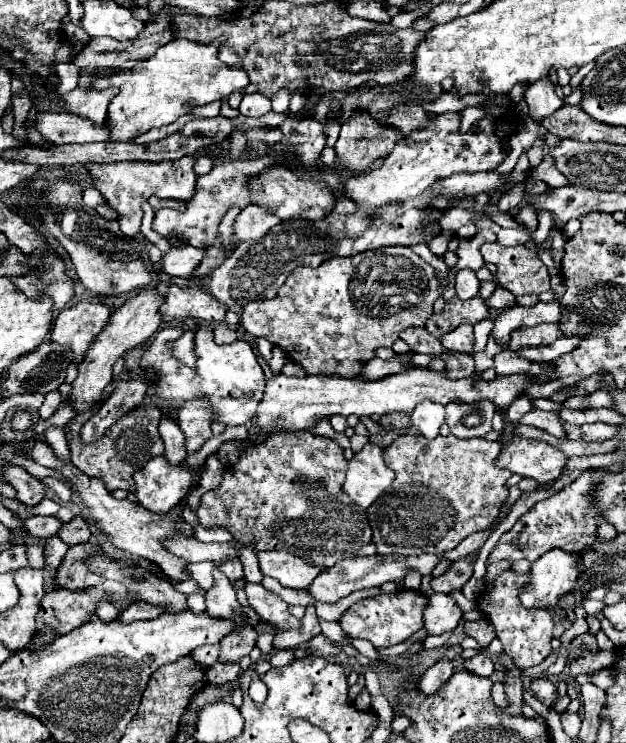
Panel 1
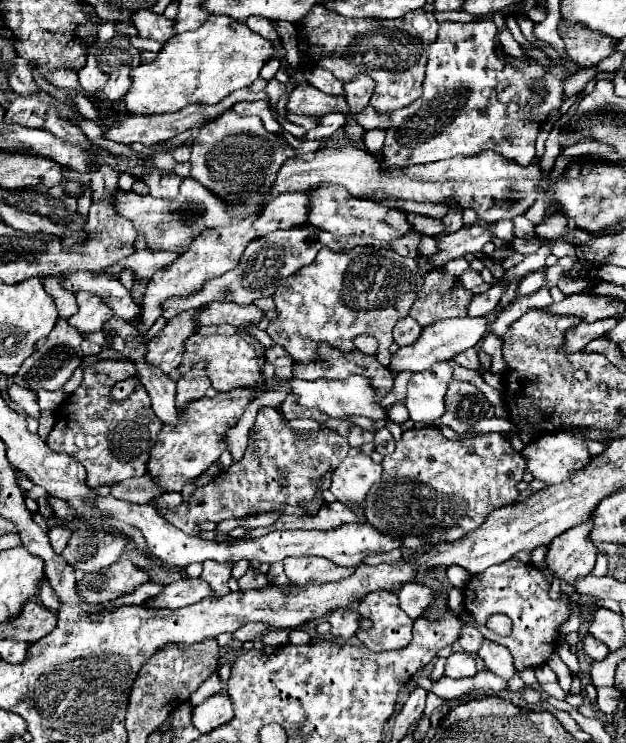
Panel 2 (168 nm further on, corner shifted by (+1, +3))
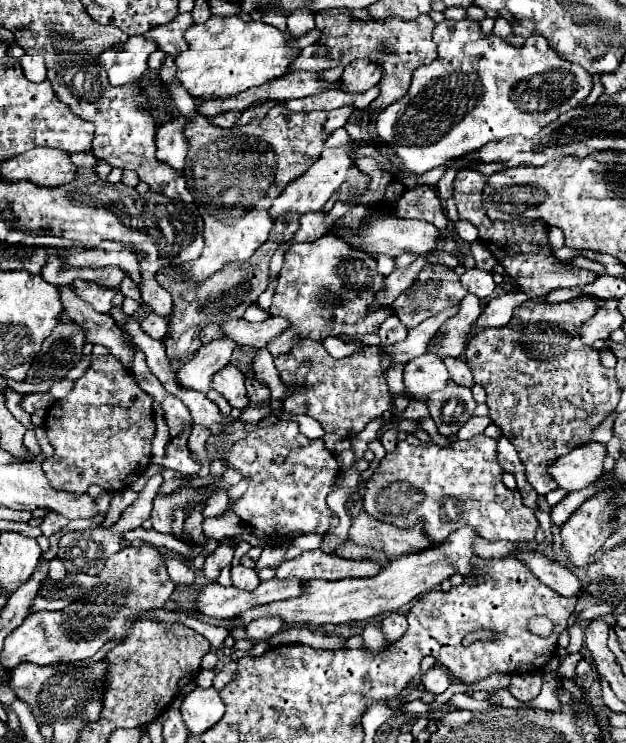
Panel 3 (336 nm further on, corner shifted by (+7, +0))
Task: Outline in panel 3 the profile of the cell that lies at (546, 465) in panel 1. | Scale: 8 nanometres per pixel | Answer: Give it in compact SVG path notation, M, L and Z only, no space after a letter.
M590 442L586 446L574 448L566 456L560 456L560 460L556 460L556 464L550 466L550 474L560 488L574 492L586 488L602 476L604 458L606 444Z

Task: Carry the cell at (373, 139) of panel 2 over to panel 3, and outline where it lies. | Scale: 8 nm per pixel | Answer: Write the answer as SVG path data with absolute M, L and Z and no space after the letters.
M332 10L318 12L316 26L322 30L320 44L328 46L330 58L338 60L340 66L348 66L356 58L370 58L384 68L384 76L380 80L380 96L370 104L370 110L384 110L392 102L400 100L410 86L414 68L430 64L436 58L436 44L432 42L434 20L430 16L418 16L412 22L404 22L400 18L360 22L344 10Z

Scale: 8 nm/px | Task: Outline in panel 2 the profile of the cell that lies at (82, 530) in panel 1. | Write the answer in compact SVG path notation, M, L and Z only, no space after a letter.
M54 525L54 527L48 531L50 543L52 543L52 547L54 547L56 553L62 553L62 549L66 547L66 541L70 539L72 533L74 533L74 531L72 531L70 527L66 527L66 525Z

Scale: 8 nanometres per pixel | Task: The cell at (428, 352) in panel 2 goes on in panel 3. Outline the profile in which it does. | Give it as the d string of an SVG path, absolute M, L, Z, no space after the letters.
M510 292L510 294L502 294L498 298L488 300L488 304L484 306L484 310L482 310L482 314L474 326L480 330L502 328L510 322L514 308L518 308L526 300L528 300L528 296L524 292Z

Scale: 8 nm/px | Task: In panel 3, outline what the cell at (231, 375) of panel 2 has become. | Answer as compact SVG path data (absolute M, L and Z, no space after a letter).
M226 366L214 376L214 388L230 402L232 408L246 408L250 404L248 392L244 386L244 374L236 366Z

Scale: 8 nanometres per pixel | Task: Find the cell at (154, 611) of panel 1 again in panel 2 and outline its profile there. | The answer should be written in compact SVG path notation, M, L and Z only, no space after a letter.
M180 579L180 581L166 585L160 595L146 599L146 607L178 609L178 607L192 605L204 597L210 597L210 595L212 595L212 591L202 579Z

